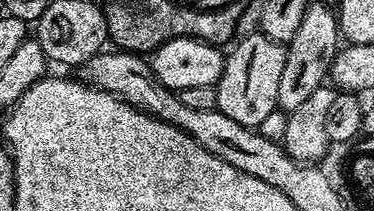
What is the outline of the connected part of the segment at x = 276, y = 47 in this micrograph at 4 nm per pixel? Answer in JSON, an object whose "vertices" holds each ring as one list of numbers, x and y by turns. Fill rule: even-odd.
{"vertices":[[255,30,251,36,244,36,229,49,231,52,226,56,226,65,216,85,217,109,245,128,257,129,258,124,278,108,276,90,280,90,280,74,286,61,286,44,273,40,261,30]]}

